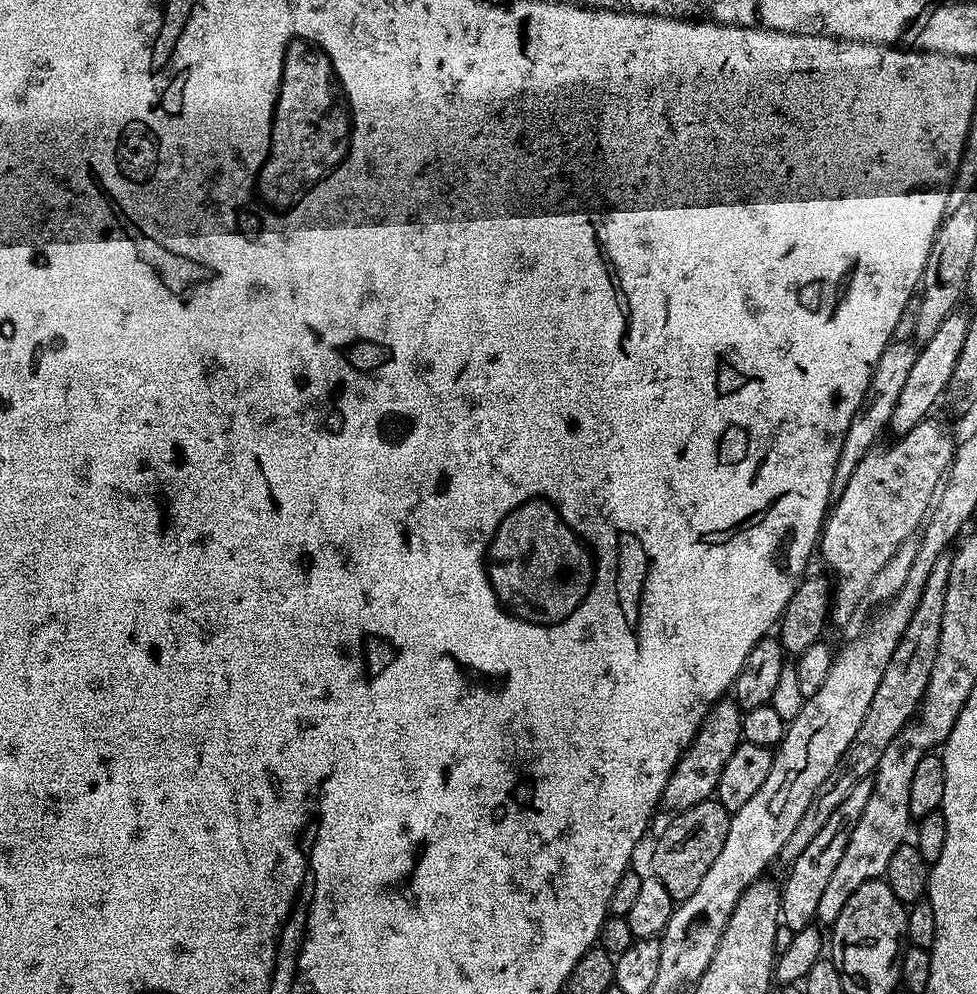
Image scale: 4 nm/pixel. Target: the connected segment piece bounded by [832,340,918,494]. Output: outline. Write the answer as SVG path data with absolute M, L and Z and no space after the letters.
M893 340L886 346L886 350L882 350L882 358L878 358L878 362L874 366L874 374L870 378L870 386L864 404L856 413L856 418L850 422L844 435L842 454L836 463L836 477L832 483L833 493L838 494L842 490L846 490L846 482L850 478L850 474L854 474L854 466L858 466L858 462L862 462L862 458L866 458L866 454L877 447L879 440L876 439L882 434L885 435L890 422L890 414L894 414L894 405L898 403L898 397L902 394L902 385L906 383L910 369L914 366L917 351L917 345L912 340Z

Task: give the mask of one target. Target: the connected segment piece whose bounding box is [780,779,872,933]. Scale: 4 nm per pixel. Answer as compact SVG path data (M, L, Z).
M871 779L858 781L854 790L850 790L850 794L846 794L846 799L838 805L838 810L830 814L826 826L822 826L821 832L810 841L810 846L806 846L806 850L802 850L802 854L798 854L796 861L787 869L788 877L782 880L780 890L780 918L783 924L790 926L792 933L814 924L818 914L818 901L822 899L822 893L842 854L846 854L846 842L850 842L850 834L854 826L858 826L862 810L866 810L866 802L870 802L871 793Z

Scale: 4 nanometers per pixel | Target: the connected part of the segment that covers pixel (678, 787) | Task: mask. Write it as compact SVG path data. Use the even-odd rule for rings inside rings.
M732 698L719 700L711 708L708 716L700 723L700 729L697 730L692 745L684 751L680 761L676 763L672 777L666 782L662 801L665 809L667 807L676 807L676 810L692 808L715 793L722 770L726 766L726 762L730 762L730 754L734 754L736 747L742 743L741 715L742 709Z

